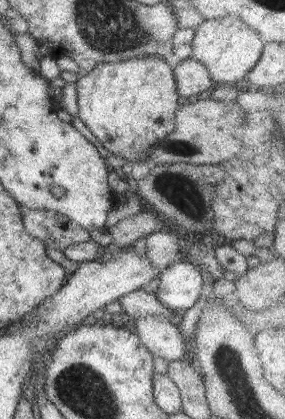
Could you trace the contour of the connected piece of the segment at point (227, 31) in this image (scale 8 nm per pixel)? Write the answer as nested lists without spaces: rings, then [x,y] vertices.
[[[224,17],[216,21],[204,21],[192,39],[191,58],[199,61],[208,71],[212,82],[232,86],[256,65],[262,53],[262,40],[250,26],[238,17]]]

